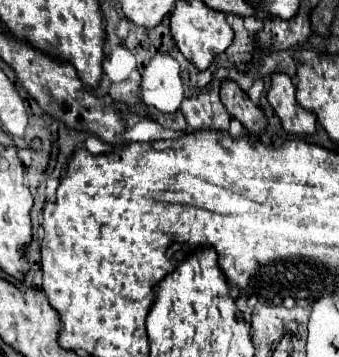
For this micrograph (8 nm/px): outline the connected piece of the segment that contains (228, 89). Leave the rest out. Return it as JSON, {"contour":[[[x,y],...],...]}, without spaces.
{"contour":[[[224,80],[220,88],[220,96],[222,96],[222,104],[226,106],[228,114],[238,118],[248,132],[258,136],[260,130],[266,126],[266,116],[248,98],[248,94],[234,80]]]}

